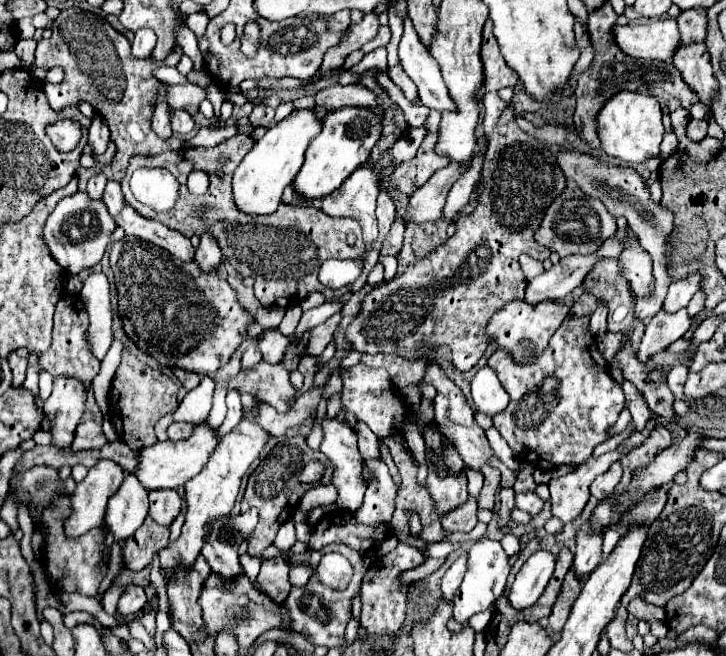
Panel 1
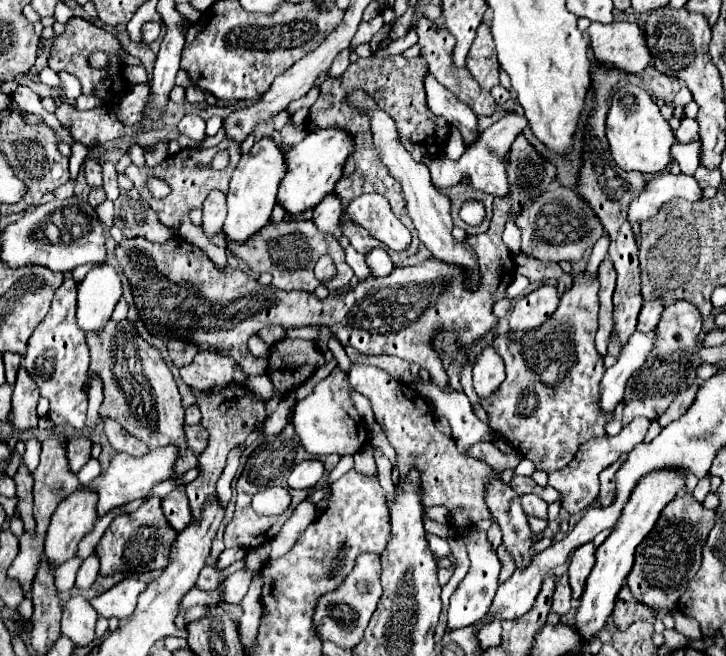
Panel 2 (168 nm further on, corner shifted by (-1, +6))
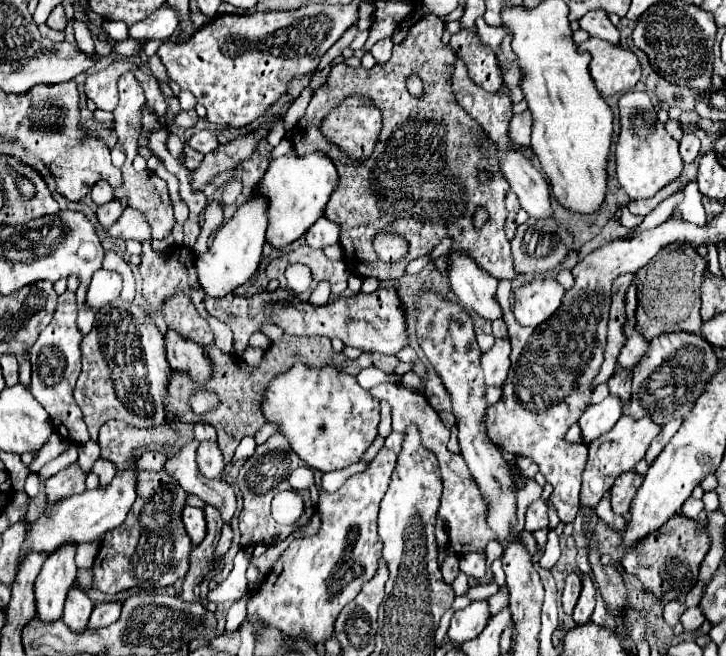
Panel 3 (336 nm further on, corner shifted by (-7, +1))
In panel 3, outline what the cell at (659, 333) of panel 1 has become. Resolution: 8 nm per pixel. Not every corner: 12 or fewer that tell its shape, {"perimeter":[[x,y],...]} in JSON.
{"perimeter":[[606,397],[578,419],[588,445],[622,417],[622,403]]}

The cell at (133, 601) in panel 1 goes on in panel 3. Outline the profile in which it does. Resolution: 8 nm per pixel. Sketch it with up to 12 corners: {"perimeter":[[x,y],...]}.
{"perimeter":[[120,603],[96,605],[88,629],[112,625],[118,619]]}

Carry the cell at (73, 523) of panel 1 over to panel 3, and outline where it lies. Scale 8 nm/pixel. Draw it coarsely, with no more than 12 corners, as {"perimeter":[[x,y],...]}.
{"perimeter":[[74,549],[44,561],[34,583],[36,617],[62,617],[76,579]]}

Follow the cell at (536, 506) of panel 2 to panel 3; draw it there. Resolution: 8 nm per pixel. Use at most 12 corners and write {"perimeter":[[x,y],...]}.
{"perimeter":[[538,499],[528,505],[526,531],[548,527],[548,505]]}

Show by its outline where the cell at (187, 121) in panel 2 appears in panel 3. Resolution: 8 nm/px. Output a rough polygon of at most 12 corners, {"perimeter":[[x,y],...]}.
{"perimeter":[[198,131],[188,141],[196,151],[210,153],[218,147],[216,133]]}

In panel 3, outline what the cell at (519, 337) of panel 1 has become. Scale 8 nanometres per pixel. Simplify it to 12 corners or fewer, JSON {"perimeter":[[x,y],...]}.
{"perimeter":[[534,277],[514,291],[520,325],[544,323],[562,303],[564,287]]}

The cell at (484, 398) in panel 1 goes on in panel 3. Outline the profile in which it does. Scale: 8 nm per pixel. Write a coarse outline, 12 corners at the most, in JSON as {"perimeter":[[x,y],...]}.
{"perimeter":[[496,341],[482,355],[486,385],[504,385],[510,341]]}

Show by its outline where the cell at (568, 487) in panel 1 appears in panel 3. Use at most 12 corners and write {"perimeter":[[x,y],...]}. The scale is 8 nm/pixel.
{"perimeter":[[622,415],[594,439],[580,503],[594,509],[614,479],[644,457],[662,431]]}

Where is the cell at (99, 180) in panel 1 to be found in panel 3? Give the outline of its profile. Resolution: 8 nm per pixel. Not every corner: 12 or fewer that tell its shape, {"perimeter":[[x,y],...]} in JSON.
{"perimeter":[[120,201],[98,207],[96,217],[102,227],[114,225],[124,207]]}

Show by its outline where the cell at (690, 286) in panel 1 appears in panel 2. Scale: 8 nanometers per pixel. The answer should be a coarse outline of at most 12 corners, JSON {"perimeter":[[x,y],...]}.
{"perimeter":[[664,300],[644,302],[638,330],[656,326],[664,310]]}

